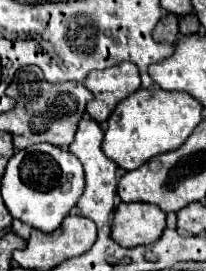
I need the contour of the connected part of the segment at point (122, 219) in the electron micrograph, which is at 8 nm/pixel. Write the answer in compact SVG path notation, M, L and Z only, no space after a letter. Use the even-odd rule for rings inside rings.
M120 204L114 212L112 238L124 248L152 244L166 228L166 214L154 204Z

